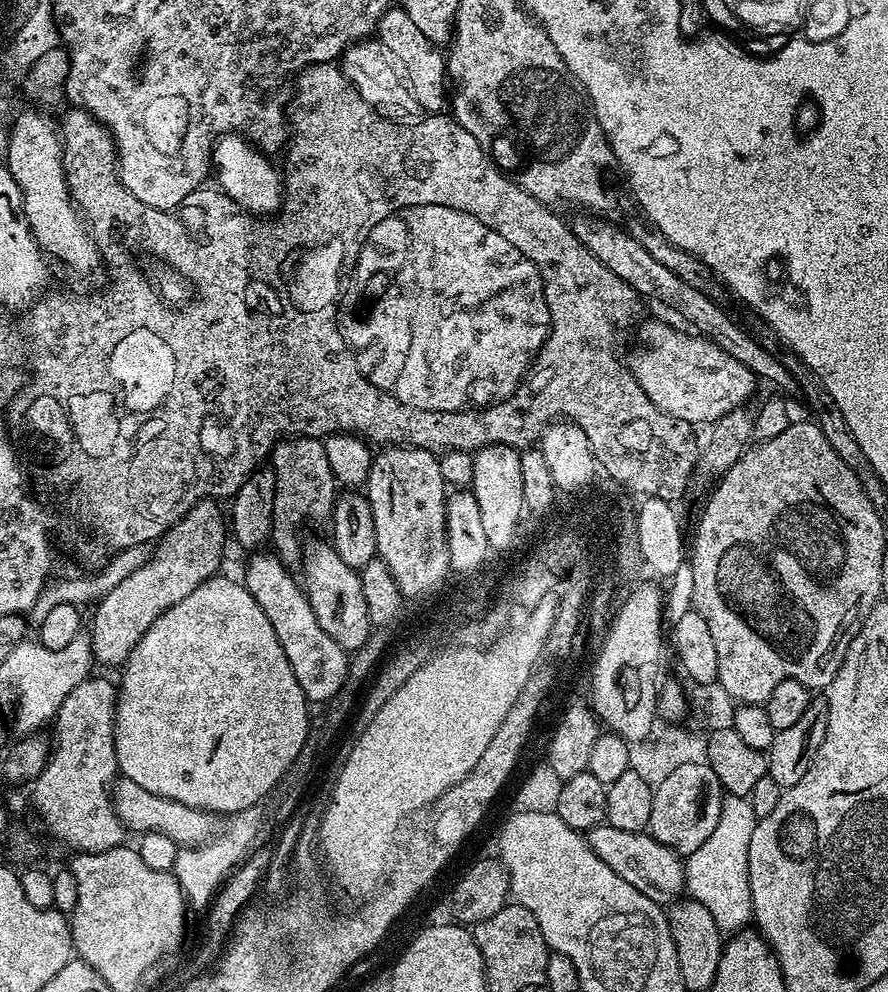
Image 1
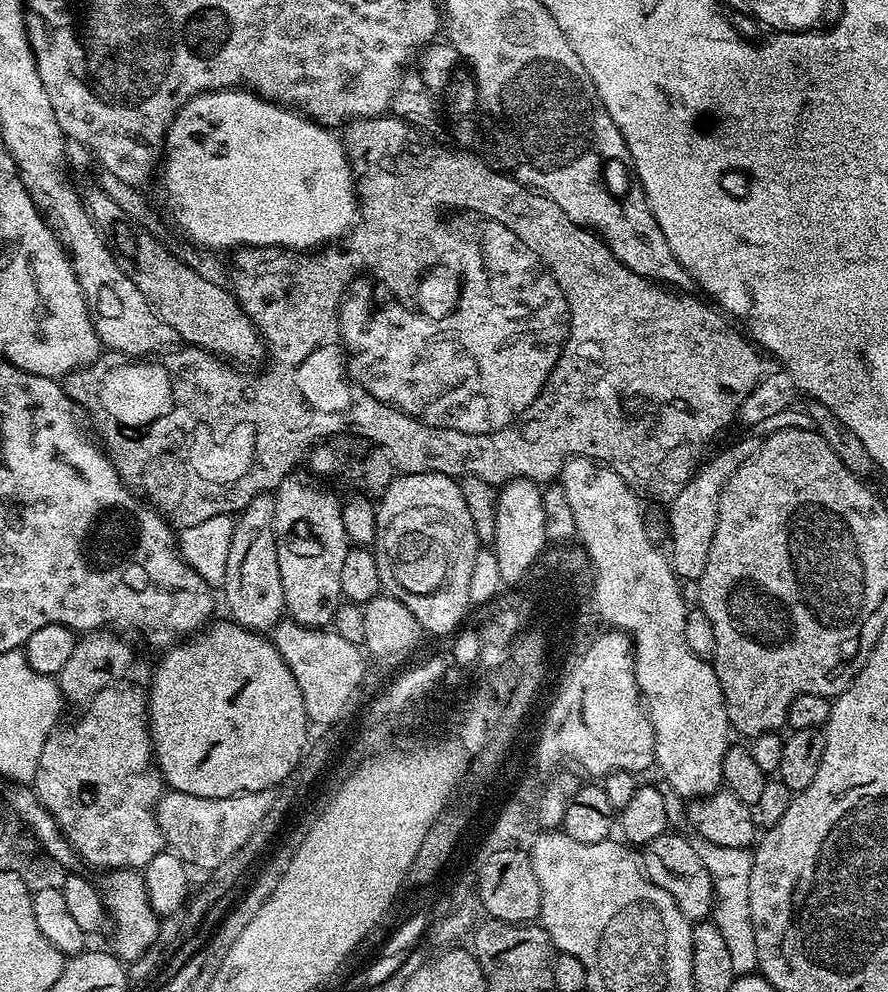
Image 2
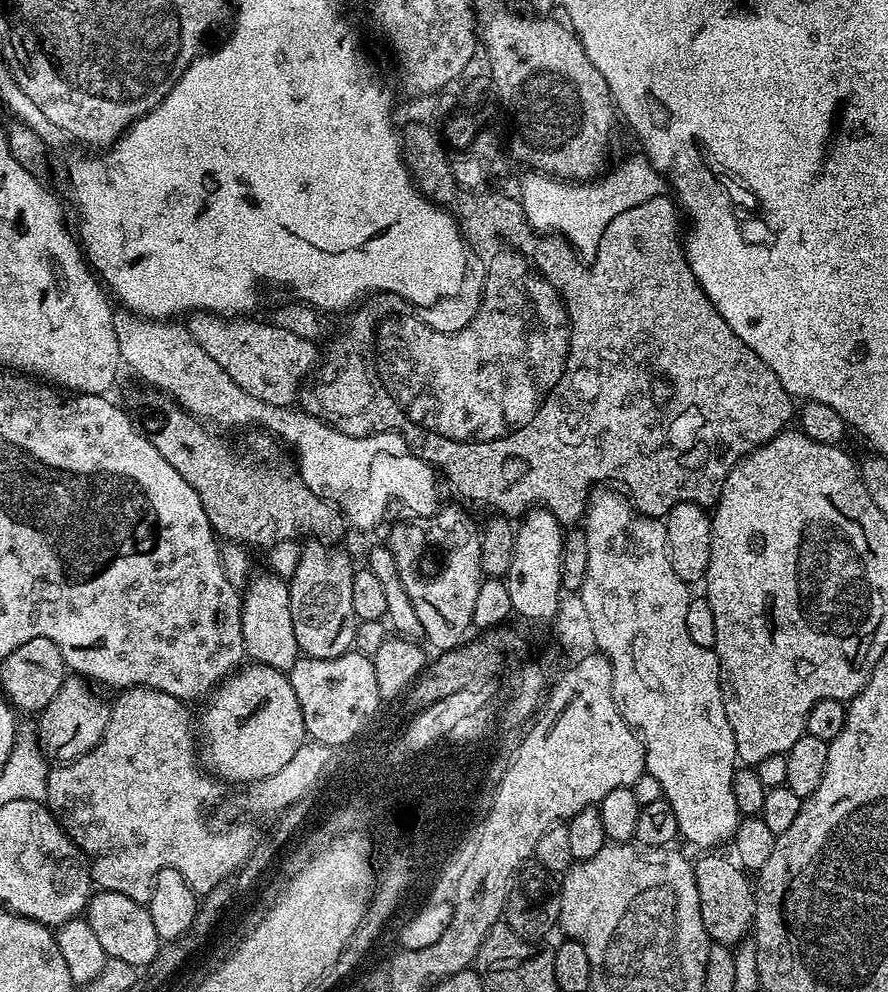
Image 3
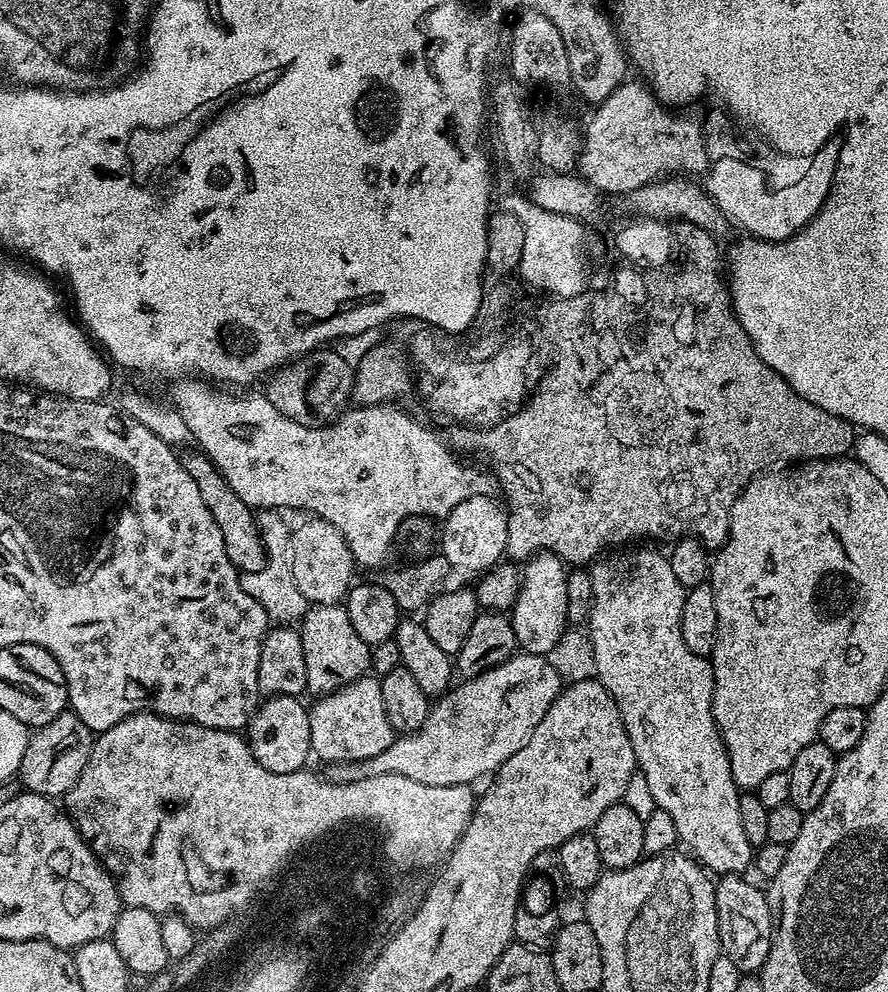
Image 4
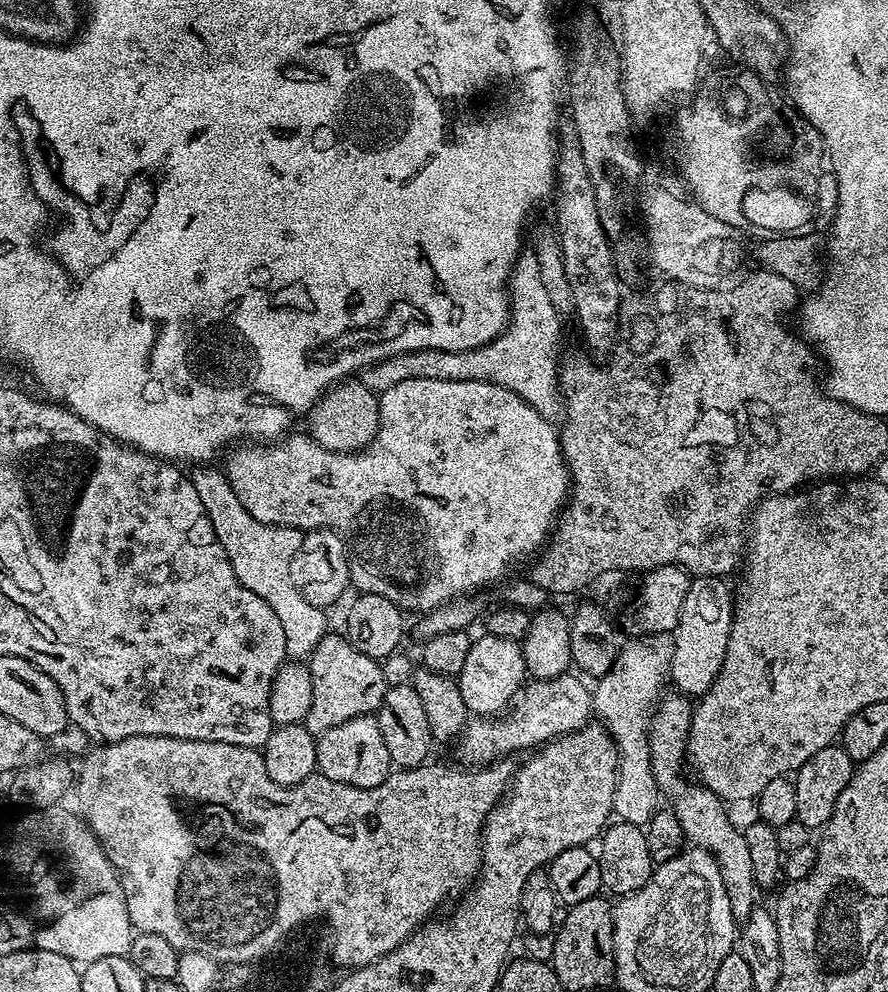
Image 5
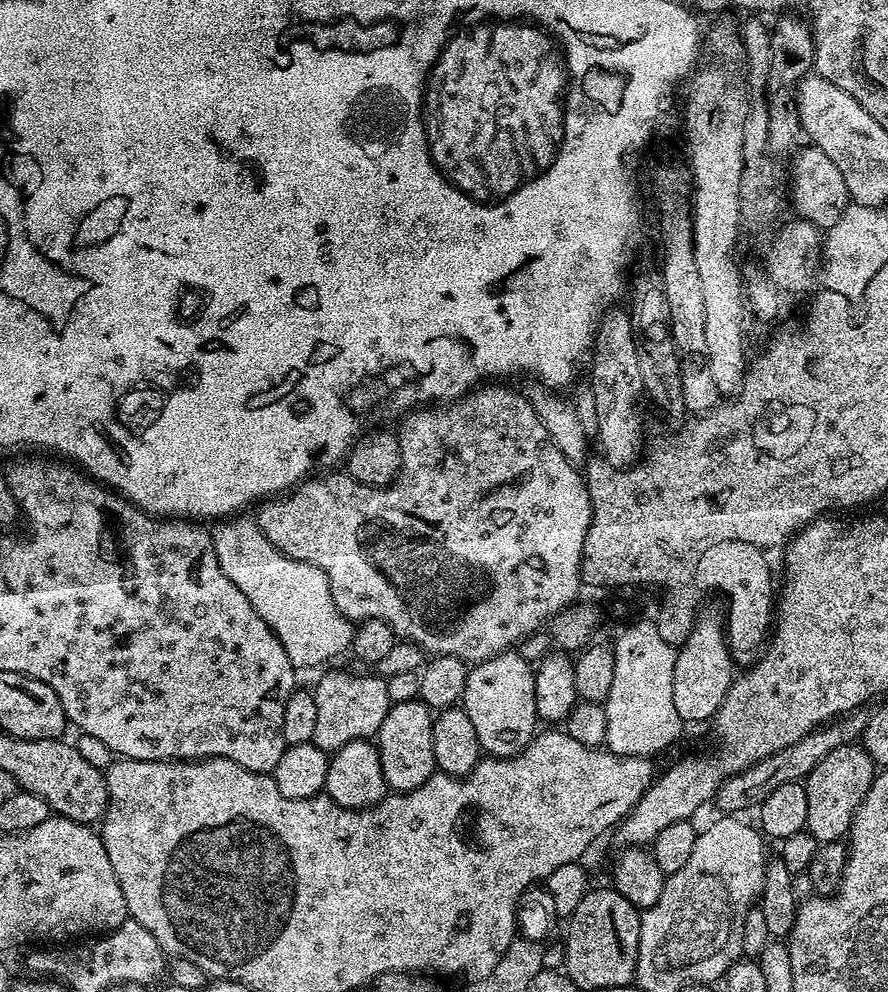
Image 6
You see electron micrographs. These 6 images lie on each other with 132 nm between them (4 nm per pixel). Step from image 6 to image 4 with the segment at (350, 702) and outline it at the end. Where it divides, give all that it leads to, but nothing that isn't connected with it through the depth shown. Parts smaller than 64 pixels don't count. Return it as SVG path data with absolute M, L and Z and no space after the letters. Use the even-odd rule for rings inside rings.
M343 603L312 604L305 612L303 620L299 621L298 631L302 638L302 658L306 658L306 674L308 675L308 692L319 698L330 692L338 691L342 686L354 682L359 676L365 675L372 666L372 649L358 633L350 622L350 614Z

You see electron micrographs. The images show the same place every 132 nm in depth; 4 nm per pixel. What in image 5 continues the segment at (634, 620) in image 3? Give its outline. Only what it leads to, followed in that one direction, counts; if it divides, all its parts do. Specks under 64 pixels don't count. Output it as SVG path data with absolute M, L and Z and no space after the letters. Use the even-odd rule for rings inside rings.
M683 694L665 695L652 714L652 724L648 727L648 745L652 751L652 773L656 787L663 799L670 803L670 811L682 822L684 839L689 845L704 848L718 862L726 894L730 894L730 910L737 922L742 922L758 906L758 889L754 878L754 866L746 850L746 838L739 827L732 825L728 817L725 801L715 796L710 789L699 782L687 780L680 773L680 763L685 763L688 750L688 731L692 725L693 705Z

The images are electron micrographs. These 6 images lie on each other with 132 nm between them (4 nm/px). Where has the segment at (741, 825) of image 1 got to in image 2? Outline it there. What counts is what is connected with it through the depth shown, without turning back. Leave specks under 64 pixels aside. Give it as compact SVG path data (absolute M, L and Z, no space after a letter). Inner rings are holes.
M705 843L699 849L702 866L710 874L712 883L711 923L718 926L730 953L730 966L736 976L755 973L760 967L758 945L754 939L754 922L750 918L750 870L752 852L738 846L718 846Z

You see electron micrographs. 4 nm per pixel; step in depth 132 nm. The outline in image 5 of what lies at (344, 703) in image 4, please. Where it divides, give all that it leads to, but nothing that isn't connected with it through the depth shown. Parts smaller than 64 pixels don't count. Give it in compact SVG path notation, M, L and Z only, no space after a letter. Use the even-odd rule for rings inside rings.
M375 715L350 718L350 722L342 722L342 726L334 726L315 737L315 742L319 775L333 782L359 788L378 786L378 782L386 779L393 767L390 750L386 750L386 741L382 738L380 721Z

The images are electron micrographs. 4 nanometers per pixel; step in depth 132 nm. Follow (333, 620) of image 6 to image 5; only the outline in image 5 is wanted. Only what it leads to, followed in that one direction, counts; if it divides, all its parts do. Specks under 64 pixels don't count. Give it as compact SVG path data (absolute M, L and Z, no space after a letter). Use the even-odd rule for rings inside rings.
M216 466L197 467L193 471L196 473L191 473L190 476L194 490L198 490L198 498L202 498L204 512L210 518L210 526L214 526L214 534L218 538L218 542L222 542L222 546L226 550L226 558L230 558L230 566L234 566L234 574L238 574L238 582L242 582L242 586L246 586L246 590L258 594L258 598L262 598L262 602L266 602L266 606L270 606L270 610L274 610L274 614L278 614L278 622L282 622L282 634L286 634L286 657L296 662L307 661L329 628L328 620L324 617L326 616L325 609L311 605L291 580L291 559L302 546L305 533L298 528L258 522L258 518L250 515L246 511L246 506L242 506L242 502L238 502L238 494L234 494L227 475L221 469L219 472L218 469L212 467Z

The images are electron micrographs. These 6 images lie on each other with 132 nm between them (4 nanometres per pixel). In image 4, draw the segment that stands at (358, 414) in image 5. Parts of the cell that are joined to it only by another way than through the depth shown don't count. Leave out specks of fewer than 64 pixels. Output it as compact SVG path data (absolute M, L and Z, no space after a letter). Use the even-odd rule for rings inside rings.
M317 350L299 360L285 364L267 377L268 385L262 388L263 395L286 418L302 426L318 428L327 425L334 414L339 413L354 392L354 370L342 357L332 350ZM337 411L337 412L336 412ZM336 412L336 413L332 413Z

